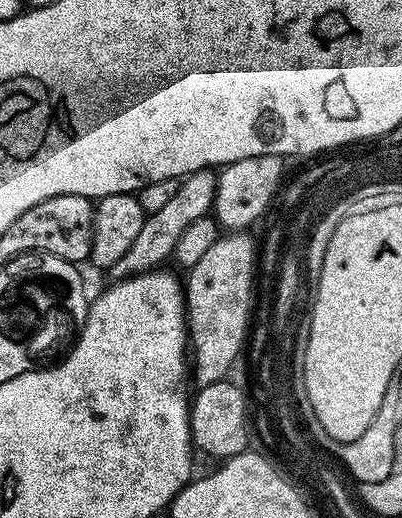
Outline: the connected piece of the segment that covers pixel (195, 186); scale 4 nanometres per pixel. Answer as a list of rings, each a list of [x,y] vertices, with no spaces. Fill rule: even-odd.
[[[202,169],[199,173],[192,173],[189,177],[181,178],[176,195],[172,195],[172,200],[161,211],[147,216],[144,227],[140,227],[140,235],[136,235],[132,247],[124,251],[124,255],[115,265],[110,266],[109,276],[112,275],[111,278],[114,279],[125,279],[165,266],[167,264],[165,261],[174,256],[174,248],[180,235],[184,235],[184,227],[188,227],[188,223],[196,219],[207,216],[213,210],[215,184],[215,174],[208,169]]]

